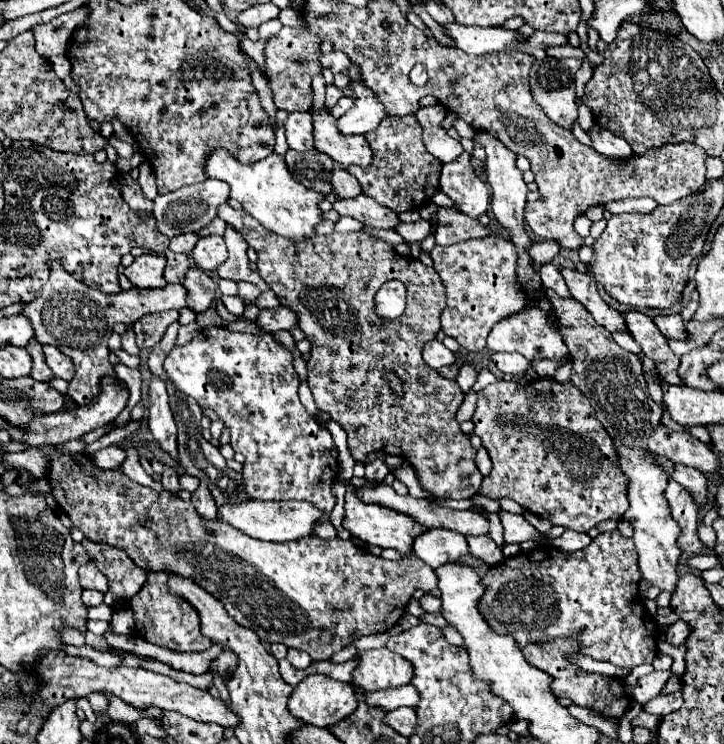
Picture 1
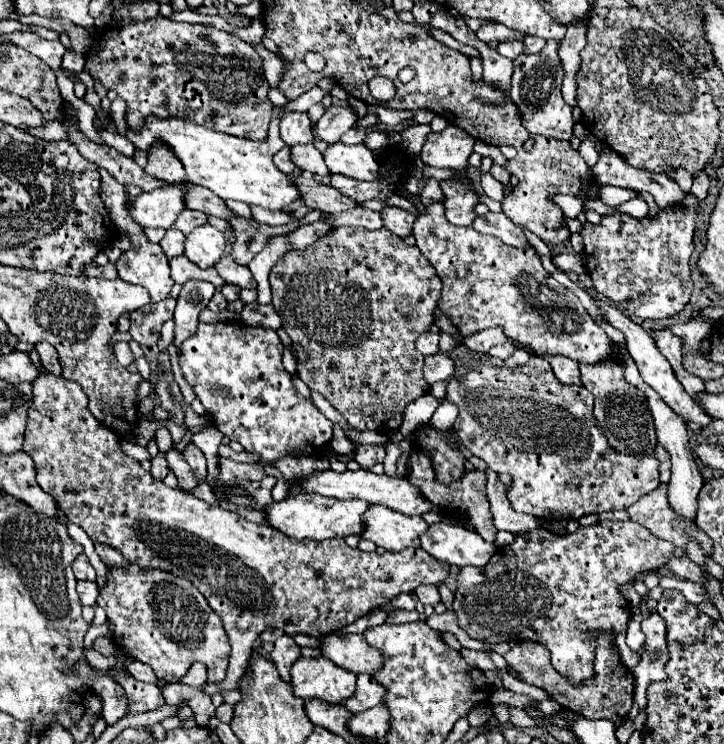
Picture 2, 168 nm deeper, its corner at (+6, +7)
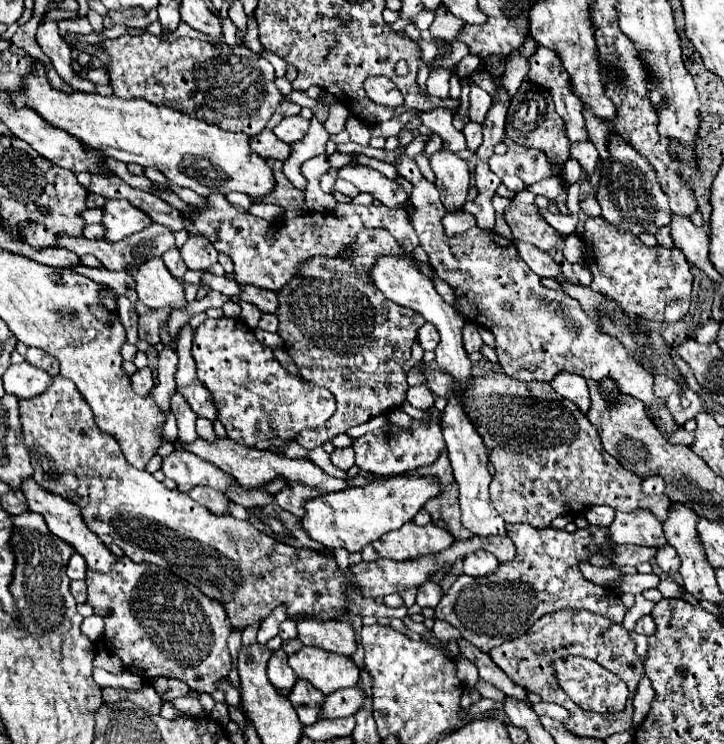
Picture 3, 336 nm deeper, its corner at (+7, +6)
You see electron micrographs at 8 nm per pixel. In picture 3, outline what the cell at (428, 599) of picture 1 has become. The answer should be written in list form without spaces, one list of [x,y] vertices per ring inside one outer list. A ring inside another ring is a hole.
[[[433,581],[423,583],[423,587],[417,589],[417,605],[419,607],[435,607],[441,597],[443,597],[441,587],[437,583],[433,583]]]

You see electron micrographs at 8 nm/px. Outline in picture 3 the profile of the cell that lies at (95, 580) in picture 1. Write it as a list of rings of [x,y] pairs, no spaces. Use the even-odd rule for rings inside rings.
[[[75,553],[75,555],[71,555],[71,559],[69,559],[69,565],[67,565],[67,575],[69,575],[69,579],[85,579],[85,573],[87,573],[87,565],[85,565],[85,559],[79,555],[79,553]]]

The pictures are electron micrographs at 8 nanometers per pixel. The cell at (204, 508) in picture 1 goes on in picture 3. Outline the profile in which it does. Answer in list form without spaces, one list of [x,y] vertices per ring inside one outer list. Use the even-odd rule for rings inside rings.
[[[175,393],[171,397],[171,413],[177,419],[177,427],[179,427],[179,439],[187,439],[187,443],[191,443],[191,439],[195,439],[195,421],[197,415],[193,413],[193,409],[185,403],[185,399]]]

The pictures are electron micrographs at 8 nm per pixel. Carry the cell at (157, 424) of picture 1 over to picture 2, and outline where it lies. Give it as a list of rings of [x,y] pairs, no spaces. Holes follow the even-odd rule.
[[[170,450],[168,454],[166,454],[166,458],[168,458],[168,468],[176,474],[176,478],[178,478],[178,486],[182,488],[182,490],[192,490],[192,488],[196,488],[200,482],[198,482],[198,478],[196,478],[196,474],[190,470],[190,466],[184,462],[184,458],[180,458],[180,452],[176,452],[176,450]]]

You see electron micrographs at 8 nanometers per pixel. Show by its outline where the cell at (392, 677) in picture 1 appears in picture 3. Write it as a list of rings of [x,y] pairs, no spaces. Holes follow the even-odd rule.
[[[301,617],[297,621],[297,631],[303,645],[319,647],[345,657],[353,657],[353,653],[357,651],[357,641],[353,641],[355,631],[347,621],[319,621]]]

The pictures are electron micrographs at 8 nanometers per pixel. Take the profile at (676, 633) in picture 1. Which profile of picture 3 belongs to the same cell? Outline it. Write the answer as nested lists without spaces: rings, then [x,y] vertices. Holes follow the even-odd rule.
[[[643,615],[643,617],[637,621],[635,631],[637,631],[637,633],[643,633],[643,635],[653,635],[653,633],[655,633],[655,621],[651,619],[651,615]]]

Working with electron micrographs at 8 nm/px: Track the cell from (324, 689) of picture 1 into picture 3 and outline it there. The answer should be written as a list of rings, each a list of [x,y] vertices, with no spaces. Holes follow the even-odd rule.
[[[303,647],[293,653],[289,657],[289,667],[299,679],[307,679],[323,695],[355,687],[359,681],[359,667],[351,657],[327,653],[317,647]]]

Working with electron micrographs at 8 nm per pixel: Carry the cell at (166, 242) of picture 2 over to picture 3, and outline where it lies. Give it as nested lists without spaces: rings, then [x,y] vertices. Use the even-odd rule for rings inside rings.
[[[171,247],[171,251],[165,251],[165,253],[163,253],[163,261],[165,261],[167,269],[171,271],[171,275],[177,277],[177,279],[181,279],[183,273],[187,271],[187,267],[185,267],[185,263],[183,263],[177,247]]]

